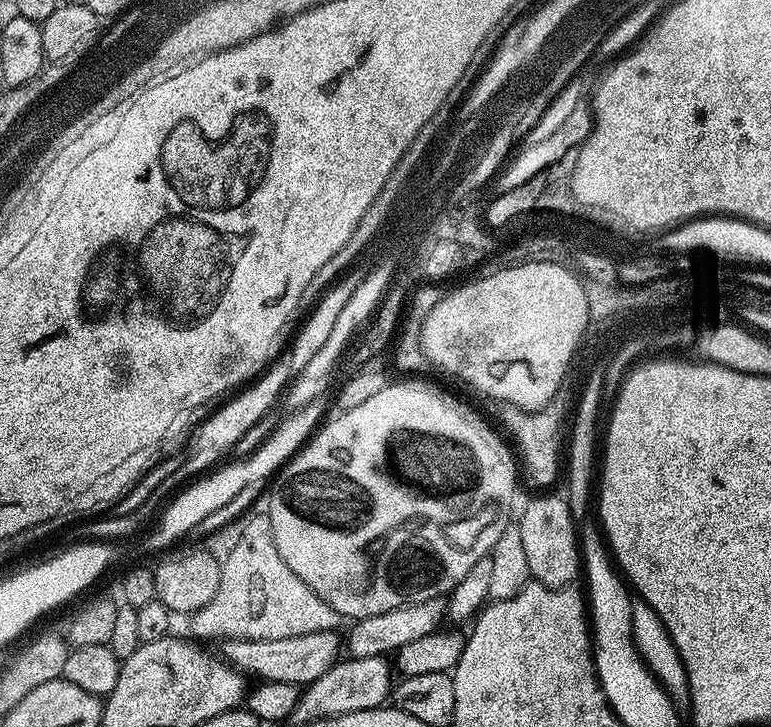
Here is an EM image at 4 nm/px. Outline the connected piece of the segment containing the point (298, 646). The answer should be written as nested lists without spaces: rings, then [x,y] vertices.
[[[336,630],[269,640],[228,638],[223,641],[223,644],[223,659],[238,671],[249,677],[260,676],[256,678],[264,682],[290,682],[297,686],[307,686],[322,678],[322,674],[326,674],[326,670],[330,670],[341,659],[340,650],[342,654],[342,636]]]

